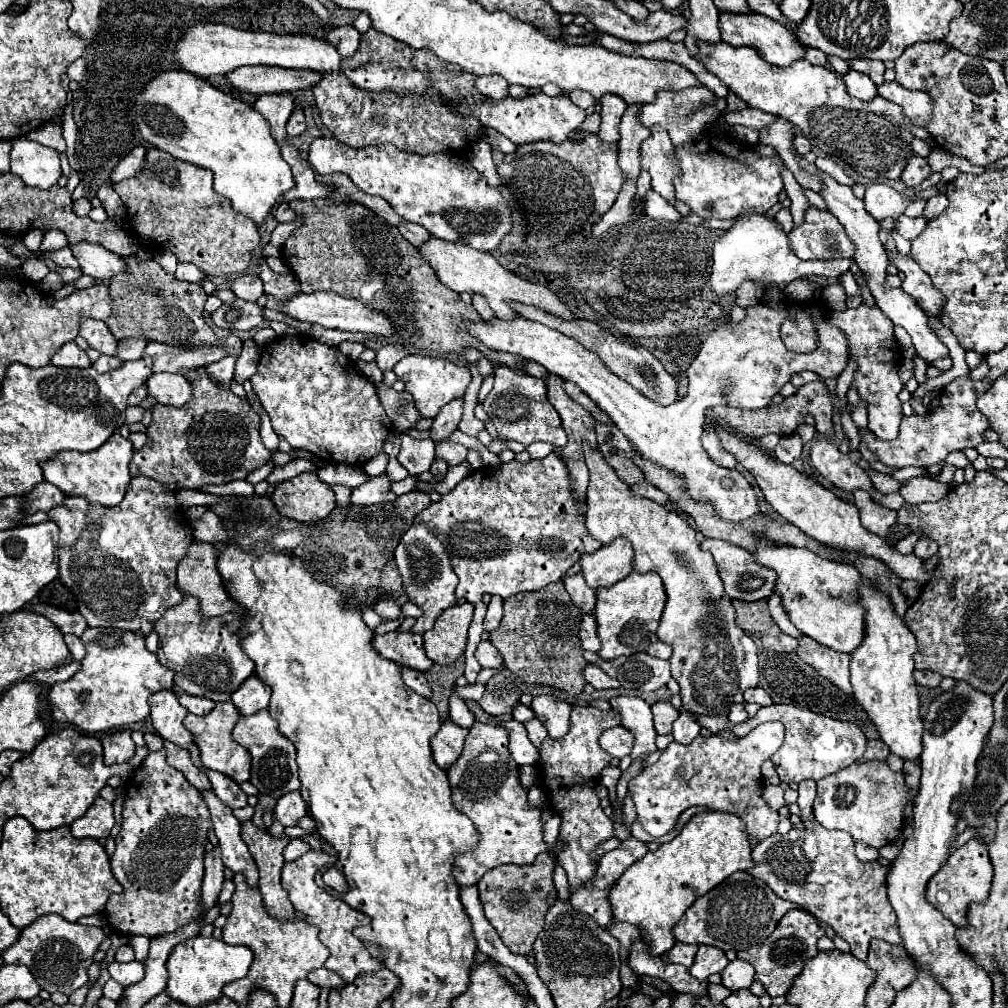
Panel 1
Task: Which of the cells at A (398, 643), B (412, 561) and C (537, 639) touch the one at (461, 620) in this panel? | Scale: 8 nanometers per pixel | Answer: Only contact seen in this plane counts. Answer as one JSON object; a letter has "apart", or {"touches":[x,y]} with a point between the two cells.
{"A":{"touches":[425,651]},"B":{"touches":[438,617]},"C":"apart"}

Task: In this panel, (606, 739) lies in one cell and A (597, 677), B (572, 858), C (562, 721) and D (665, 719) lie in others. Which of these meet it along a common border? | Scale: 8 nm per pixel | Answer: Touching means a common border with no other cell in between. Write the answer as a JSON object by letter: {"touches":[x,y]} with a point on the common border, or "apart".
{"A":"apart","B":{"touches":[600,745]},"C":"apart","D":"apart"}

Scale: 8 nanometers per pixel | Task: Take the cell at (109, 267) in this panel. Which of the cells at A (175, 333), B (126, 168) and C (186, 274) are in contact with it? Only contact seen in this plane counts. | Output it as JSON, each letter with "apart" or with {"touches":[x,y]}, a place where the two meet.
{"A":{"touches":[121,272]},"B":"apart","C":"apart"}

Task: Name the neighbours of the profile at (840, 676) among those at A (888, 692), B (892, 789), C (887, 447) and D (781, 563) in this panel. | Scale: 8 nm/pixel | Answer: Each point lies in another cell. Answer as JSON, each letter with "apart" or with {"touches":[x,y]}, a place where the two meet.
{"A":{"touches":[849,675]},"B":"apart","C":"apart","D":{"touches":[826,646]}}

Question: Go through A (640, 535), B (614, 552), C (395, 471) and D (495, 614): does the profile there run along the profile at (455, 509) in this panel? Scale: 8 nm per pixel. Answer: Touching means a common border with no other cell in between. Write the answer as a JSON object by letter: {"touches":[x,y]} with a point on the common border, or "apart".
{"A":{"touches":[586,527]},"B":{"touches":[589,553]},"C":"apart","D":{"touches":[498,596]}}

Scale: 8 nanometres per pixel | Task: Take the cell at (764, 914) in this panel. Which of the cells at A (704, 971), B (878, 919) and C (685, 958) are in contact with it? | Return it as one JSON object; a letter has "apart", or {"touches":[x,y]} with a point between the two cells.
{"A":{"touches":[713,946]},"B":{"touches":[772,890]},"C":{"touches":[687,943]}}

